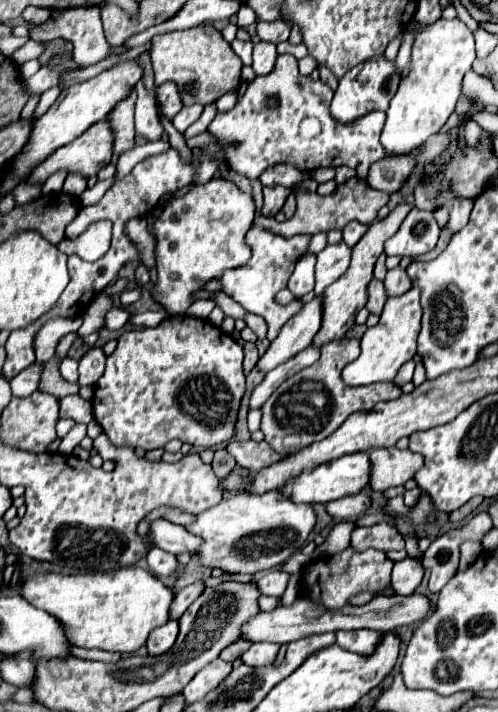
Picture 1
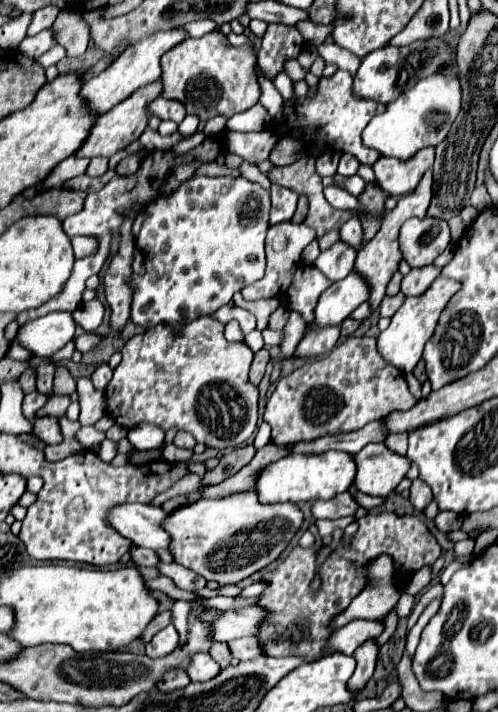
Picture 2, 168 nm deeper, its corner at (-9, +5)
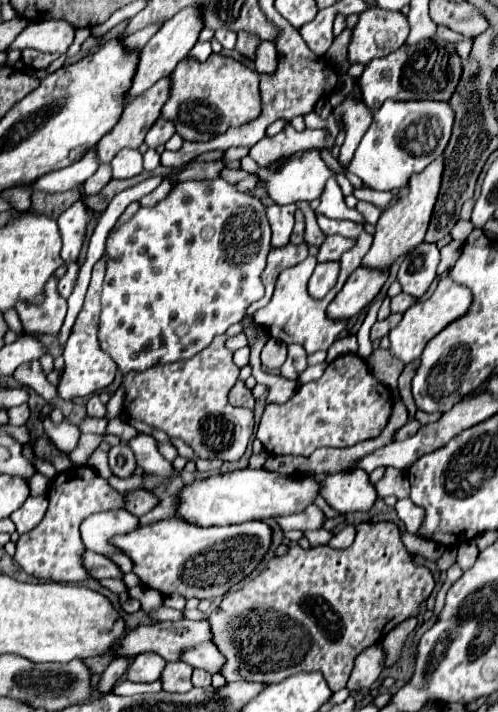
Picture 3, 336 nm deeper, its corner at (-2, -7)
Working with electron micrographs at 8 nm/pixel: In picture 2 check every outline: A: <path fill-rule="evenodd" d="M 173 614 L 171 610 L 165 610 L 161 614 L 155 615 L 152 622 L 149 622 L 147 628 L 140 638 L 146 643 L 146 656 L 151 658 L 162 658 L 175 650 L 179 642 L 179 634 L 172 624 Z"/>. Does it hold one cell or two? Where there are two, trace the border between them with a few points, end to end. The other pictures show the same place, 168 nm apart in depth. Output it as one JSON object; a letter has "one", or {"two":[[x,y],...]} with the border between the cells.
{"A":{"two":[[171,624],[169,623],[158,630],[145,642]]}}

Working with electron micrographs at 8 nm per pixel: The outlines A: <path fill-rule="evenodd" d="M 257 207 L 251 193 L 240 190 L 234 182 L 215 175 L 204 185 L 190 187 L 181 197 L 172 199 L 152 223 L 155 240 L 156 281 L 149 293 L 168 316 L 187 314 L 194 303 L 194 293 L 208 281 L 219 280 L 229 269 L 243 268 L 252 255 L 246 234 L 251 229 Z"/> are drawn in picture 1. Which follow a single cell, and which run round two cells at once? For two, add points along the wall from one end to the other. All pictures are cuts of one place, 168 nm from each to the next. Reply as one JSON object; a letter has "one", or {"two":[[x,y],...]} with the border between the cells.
{"A":"one"}

